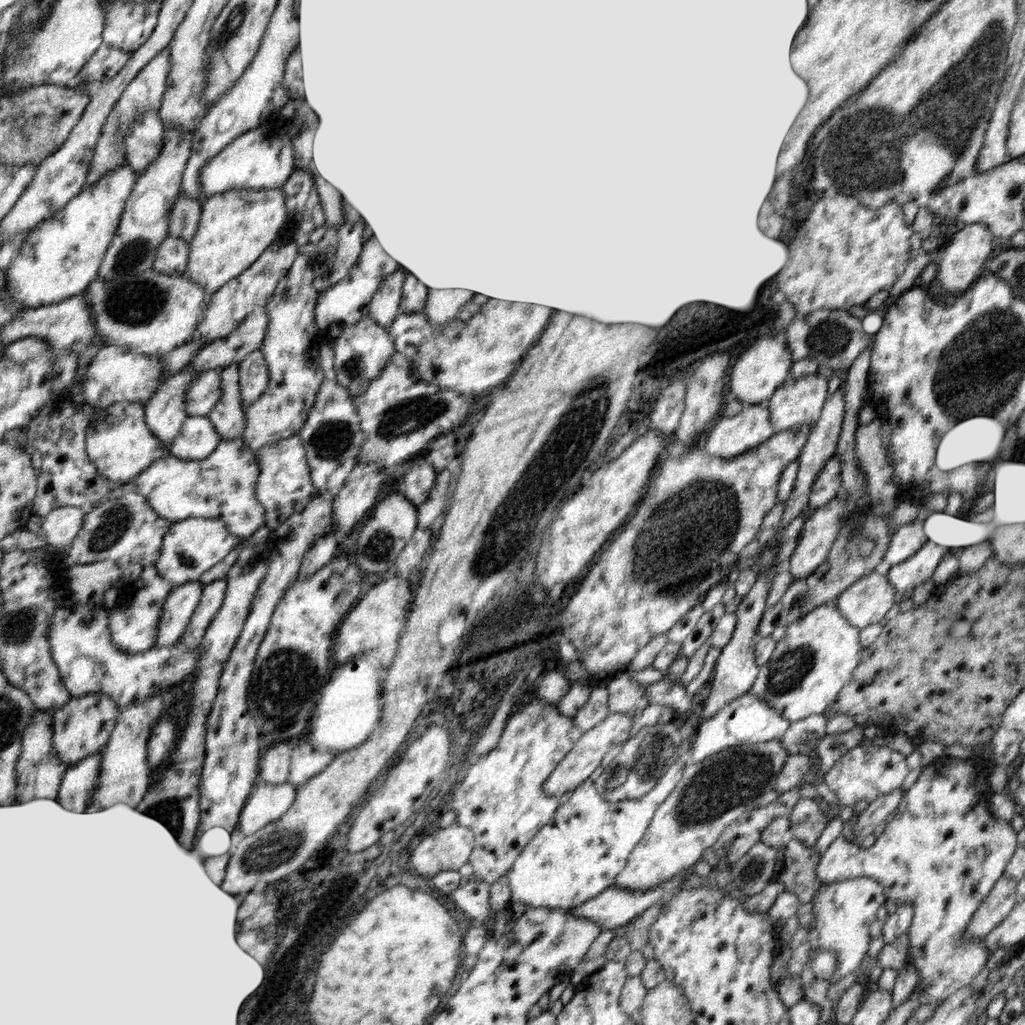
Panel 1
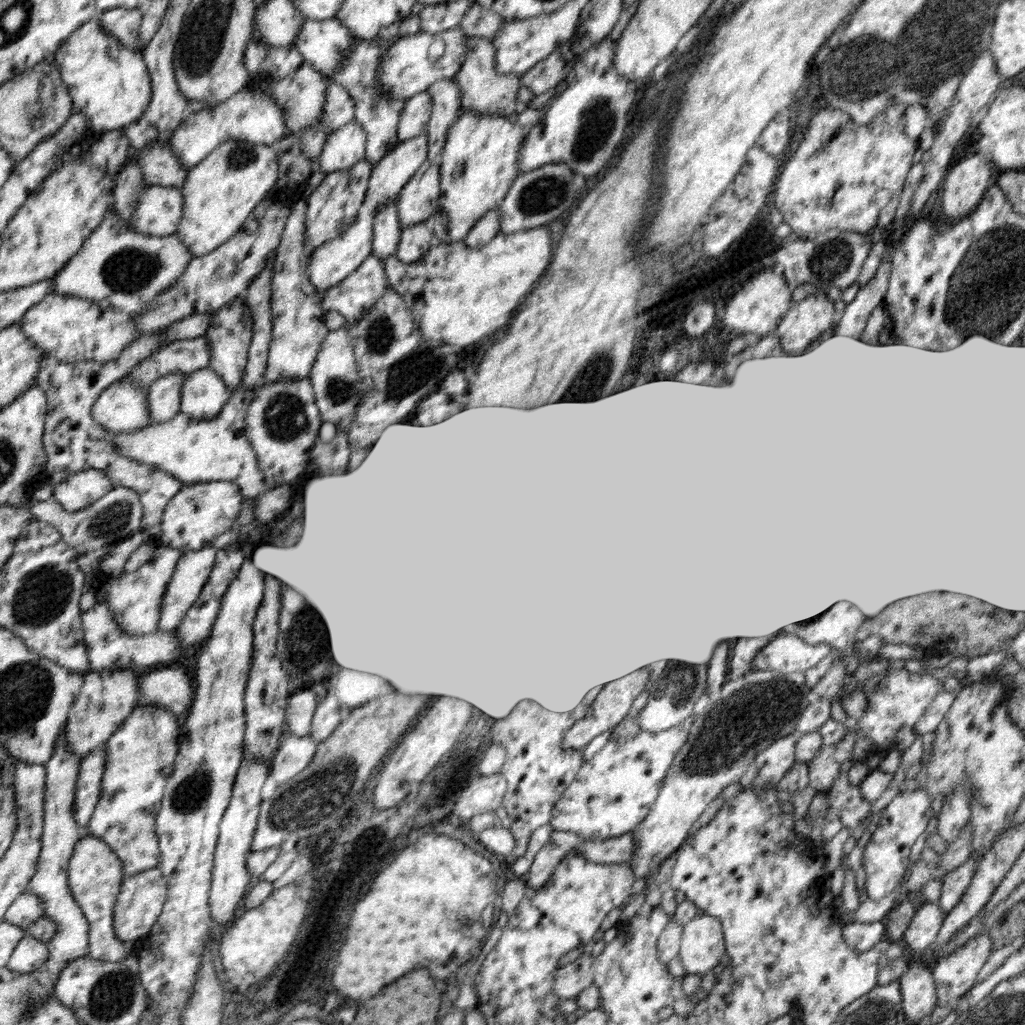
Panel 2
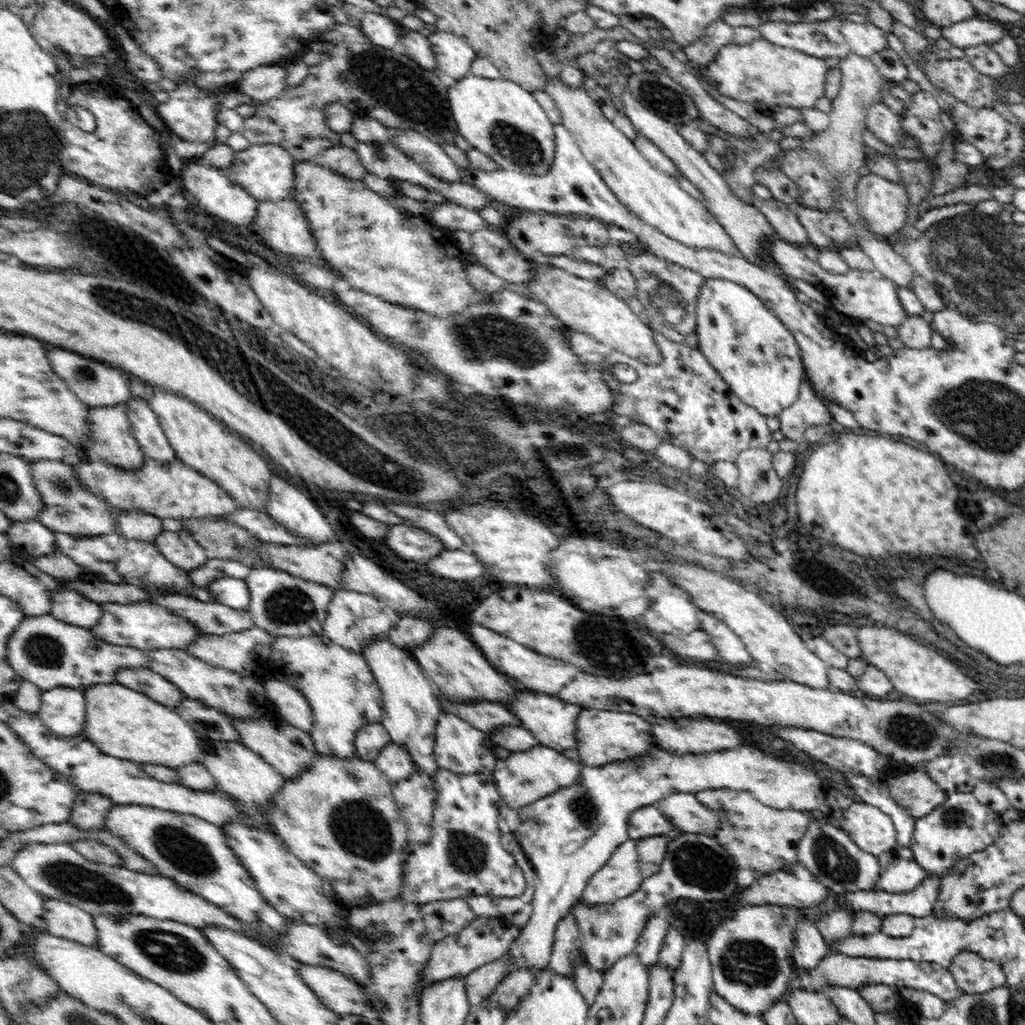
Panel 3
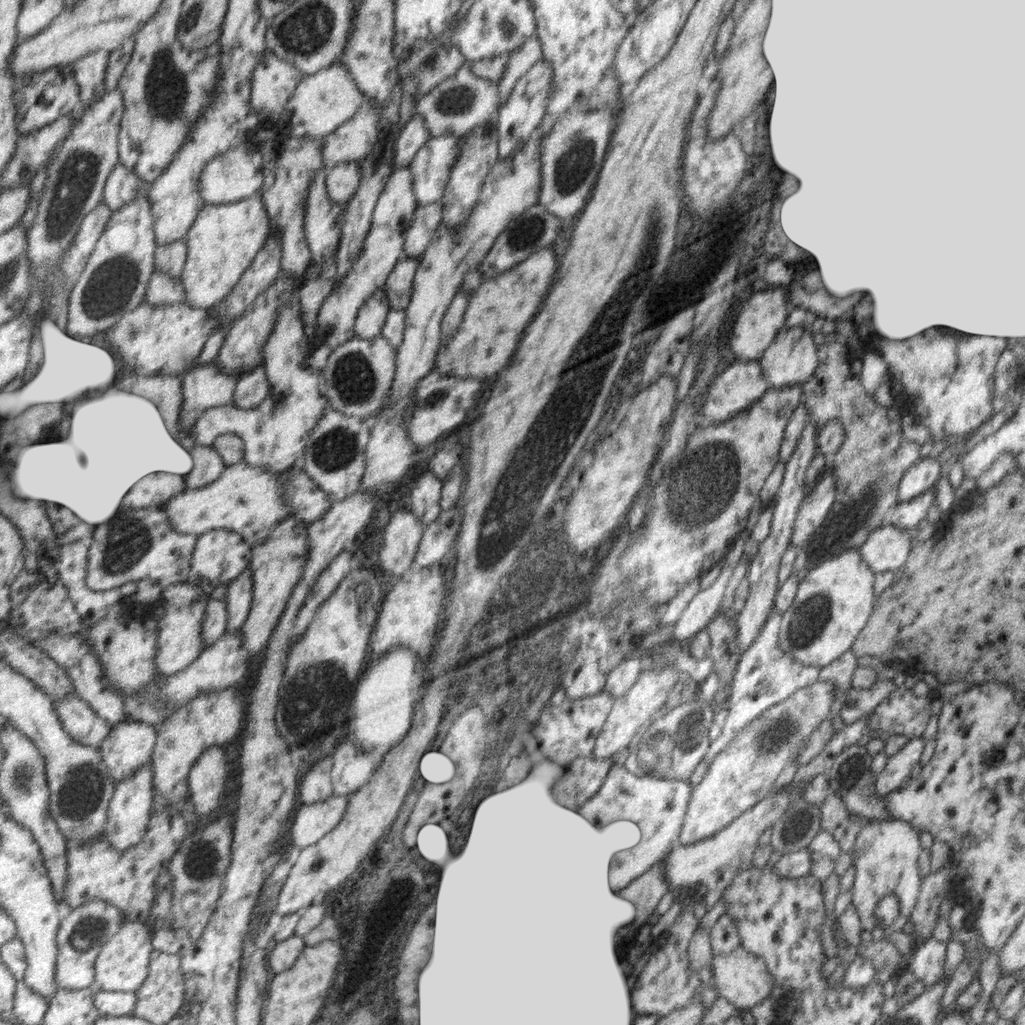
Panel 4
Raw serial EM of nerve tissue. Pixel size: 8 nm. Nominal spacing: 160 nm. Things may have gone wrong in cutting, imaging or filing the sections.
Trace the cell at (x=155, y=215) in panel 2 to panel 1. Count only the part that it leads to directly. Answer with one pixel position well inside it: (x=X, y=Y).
(x=172, y=257)

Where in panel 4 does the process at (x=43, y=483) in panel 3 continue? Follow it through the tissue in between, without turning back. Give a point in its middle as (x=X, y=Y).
(x=430, y=171)

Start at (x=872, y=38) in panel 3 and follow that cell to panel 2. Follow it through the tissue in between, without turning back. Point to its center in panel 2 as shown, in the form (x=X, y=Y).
(x=925, y=927)

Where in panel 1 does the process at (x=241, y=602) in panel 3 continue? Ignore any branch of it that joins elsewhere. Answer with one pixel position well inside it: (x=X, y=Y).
(x=386, y=306)

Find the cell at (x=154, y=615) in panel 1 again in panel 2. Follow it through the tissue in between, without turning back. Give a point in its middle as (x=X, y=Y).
(x=136, y=598)

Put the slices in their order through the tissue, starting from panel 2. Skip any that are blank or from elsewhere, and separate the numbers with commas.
2, 1, 4, 3

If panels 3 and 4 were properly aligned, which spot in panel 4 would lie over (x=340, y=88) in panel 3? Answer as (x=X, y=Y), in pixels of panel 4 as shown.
(x=866, y=442)

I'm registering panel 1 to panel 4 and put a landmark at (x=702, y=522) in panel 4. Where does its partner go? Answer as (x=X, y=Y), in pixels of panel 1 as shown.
(x=689, y=563)

